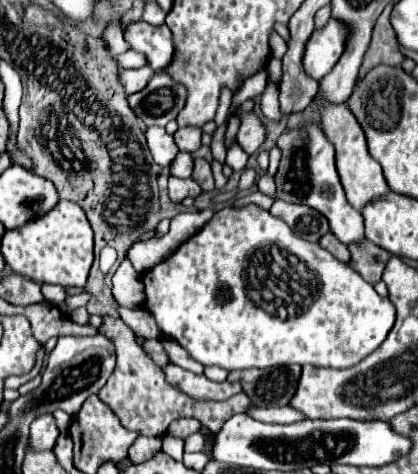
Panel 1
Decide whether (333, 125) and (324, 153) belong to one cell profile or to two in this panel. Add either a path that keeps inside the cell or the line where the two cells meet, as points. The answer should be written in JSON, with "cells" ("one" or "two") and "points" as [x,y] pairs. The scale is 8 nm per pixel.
{"cells":"two","points":[[321,124],[327,138],[335,147],[335,166],[340,174],[341,184],[344,186],[347,202],[355,210],[362,212]]}

